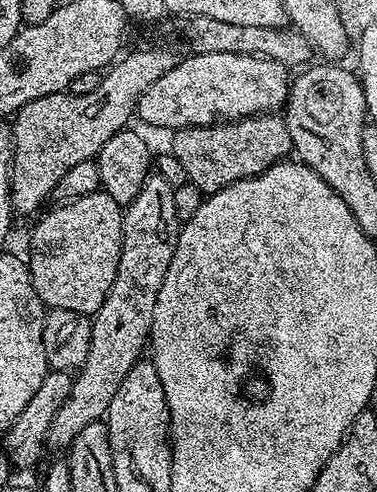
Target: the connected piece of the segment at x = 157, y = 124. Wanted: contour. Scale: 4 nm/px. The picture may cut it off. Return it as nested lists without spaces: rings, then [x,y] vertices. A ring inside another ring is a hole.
[[[200,52],[190,54],[187,60],[179,59],[164,78],[152,82],[148,90],[142,92],[136,109],[137,119],[151,124],[154,130],[177,130],[192,128],[196,124],[212,124],[219,120],[229,122],[242,120],[246,116],[261,116],[274,114],[286,103],[290,94],[292,76],[287,65],[269,60],[263,56],[249,56],[248,54],[228,54],[227,52]]]

